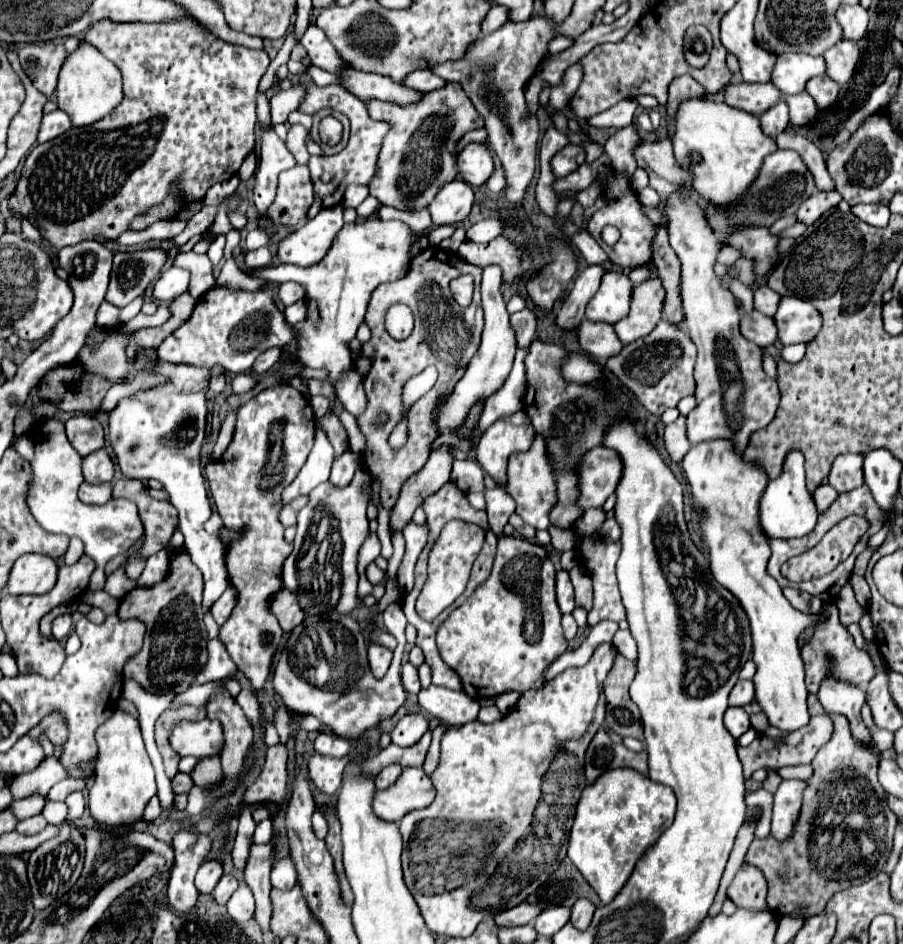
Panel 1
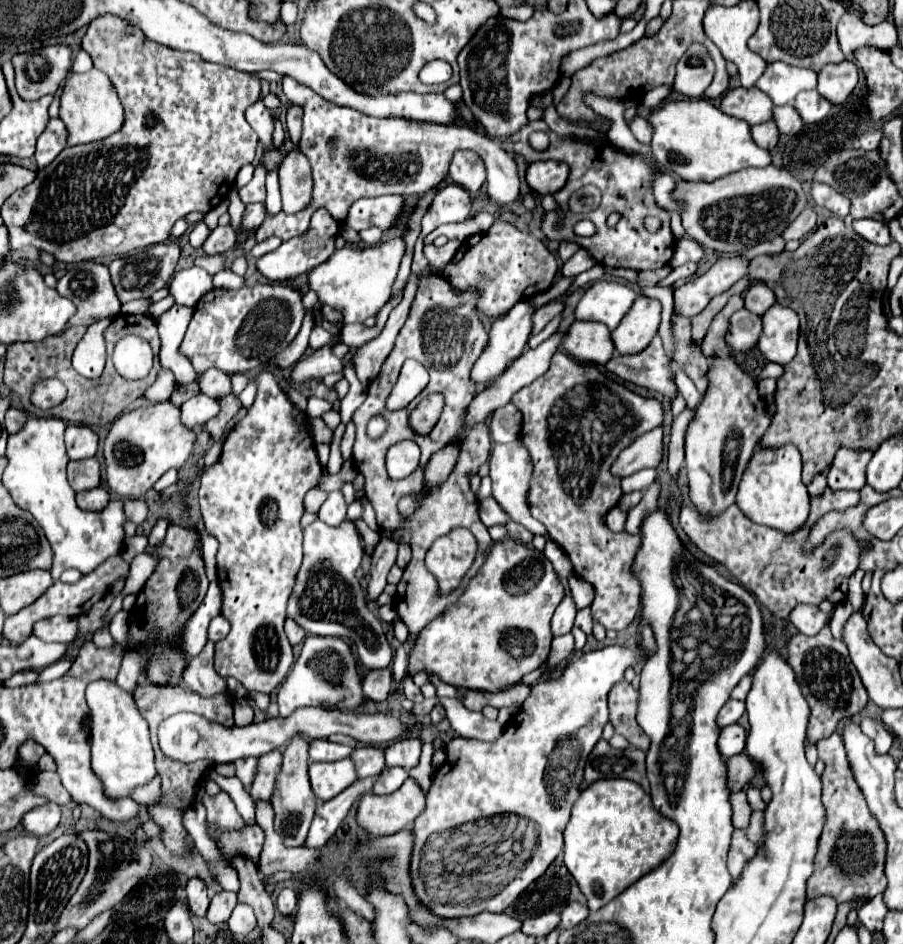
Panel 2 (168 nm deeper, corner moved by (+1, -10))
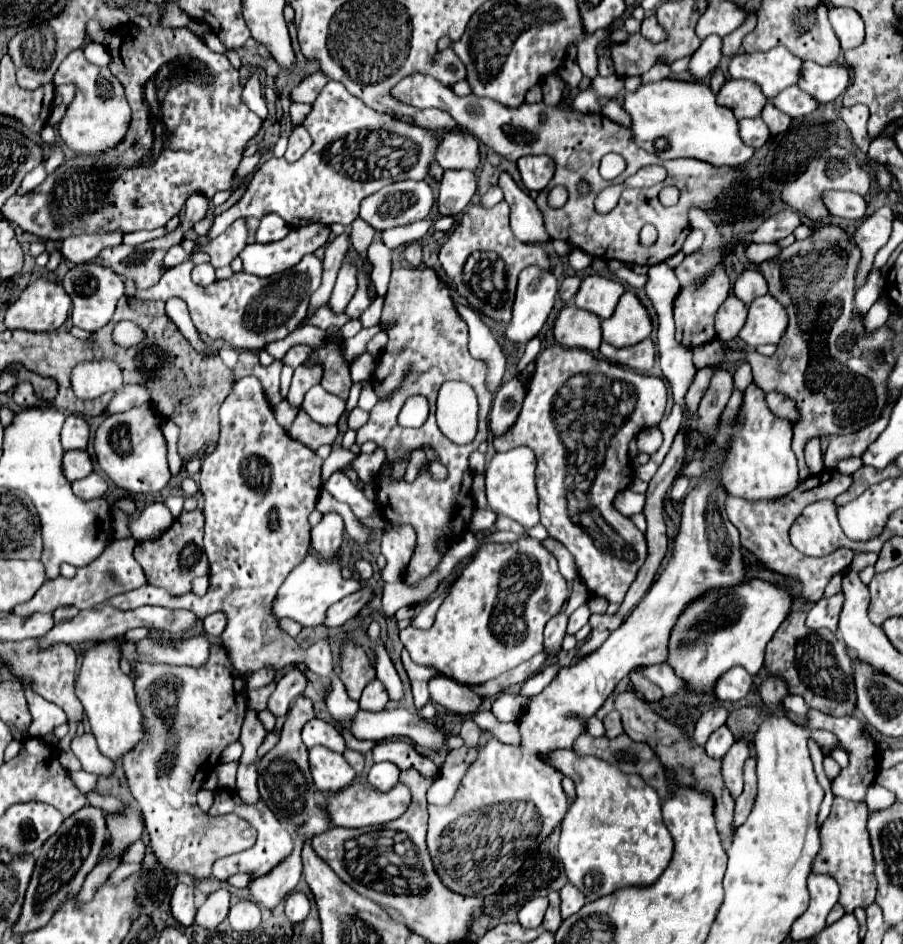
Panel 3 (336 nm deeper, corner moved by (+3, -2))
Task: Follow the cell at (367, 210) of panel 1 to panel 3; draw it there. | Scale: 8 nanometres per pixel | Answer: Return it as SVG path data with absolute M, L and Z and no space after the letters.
M375 238L373 244L369 246L369 260L373 264L371 282L377 288L377 296L383 296L387 292L387 284L391 276L391 250L379 238Z

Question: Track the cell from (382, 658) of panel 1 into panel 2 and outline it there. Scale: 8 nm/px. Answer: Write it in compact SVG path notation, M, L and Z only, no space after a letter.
M387 668L369 670L367 676L363 678L363 692L373 702L385 700L391 694L391 686L393 686L393 678L391 678L391 670Z

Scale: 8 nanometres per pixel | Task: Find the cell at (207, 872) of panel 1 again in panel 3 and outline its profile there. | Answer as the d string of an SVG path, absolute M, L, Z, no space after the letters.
M177 884L171 896L171 914L181 926L191 926L195 918L195 904L193 904L193 886Z

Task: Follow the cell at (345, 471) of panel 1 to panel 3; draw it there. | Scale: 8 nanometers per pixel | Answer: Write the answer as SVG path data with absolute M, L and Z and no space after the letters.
M325 512L323 520L311 530L311 548L317 558L333 558L343 542L343 518L337 512Z

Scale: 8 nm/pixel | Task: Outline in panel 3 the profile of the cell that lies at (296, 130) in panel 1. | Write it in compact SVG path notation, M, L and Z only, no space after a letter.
M321 72L311 74L311 76L305 78L297 88L293 88L293 92L291 92L293 102L309 102L309 104L311 104L327 82L329 82L329 78L327 78L325 74L321 74Z

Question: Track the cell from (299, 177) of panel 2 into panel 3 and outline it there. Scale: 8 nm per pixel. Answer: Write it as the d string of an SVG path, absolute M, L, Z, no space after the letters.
M297 126L291 136L289 136L289 146L287 146L287 152L285 152L285 158L289 162L295 162L297 158L301 158L311 146L311 136L309 132L303 128L303 126Z

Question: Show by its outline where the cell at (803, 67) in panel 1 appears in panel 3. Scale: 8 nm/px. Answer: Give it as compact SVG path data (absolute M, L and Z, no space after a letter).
M777 46L761 54L739 52L729 60L731 78L755 82L767 98L775 98L781 90L793 86L801 74L803 60L789 50Z

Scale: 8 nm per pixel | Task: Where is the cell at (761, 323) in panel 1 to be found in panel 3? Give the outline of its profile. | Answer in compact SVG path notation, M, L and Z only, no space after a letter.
M729 294L729 298L725 298L725 302L719 306L719 310L715 314L717 338L721 342L735 340L737 334L739 334L739 330L745 324L745 318L747 318L745 304L735 294Z

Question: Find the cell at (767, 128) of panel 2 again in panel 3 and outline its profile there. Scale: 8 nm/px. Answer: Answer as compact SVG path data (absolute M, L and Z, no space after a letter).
M761 118L739 120L739 136L751 148L761 148L769 138L769 128Z

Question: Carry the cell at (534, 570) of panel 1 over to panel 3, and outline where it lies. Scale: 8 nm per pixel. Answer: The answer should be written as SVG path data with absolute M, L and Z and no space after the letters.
M525 536L513 544L483 544L463 574L453 582L449 596L435 616L435 624L429 630L417 630L413 626L401 630L401 642L413 662L433 666L459 684L477 686L539 654L543 650L543 628L549 618L561 612L567 596L567 582L557 568L555 556L539 540Z

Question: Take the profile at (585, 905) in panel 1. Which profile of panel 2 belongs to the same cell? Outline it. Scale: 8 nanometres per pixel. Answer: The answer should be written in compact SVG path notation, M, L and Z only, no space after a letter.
M573 902L573 904L567 904L561 912L561 926L563 928L573 928L577 924L581 924L585 918L589 916L589 908L585 904L579 904L579 902Z

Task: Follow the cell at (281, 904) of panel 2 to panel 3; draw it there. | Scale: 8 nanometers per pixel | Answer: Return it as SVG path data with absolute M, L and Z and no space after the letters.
M293 892L285 898L285 914L289 922L301 924L309 914L309 900L303 892Z

